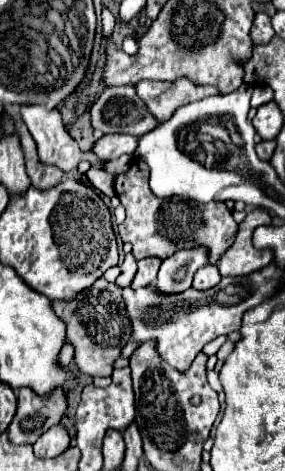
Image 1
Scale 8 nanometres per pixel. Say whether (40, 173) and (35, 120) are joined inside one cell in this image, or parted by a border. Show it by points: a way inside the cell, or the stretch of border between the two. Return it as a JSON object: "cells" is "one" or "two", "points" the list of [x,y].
{"cells":"two","points":[[17,108],[24,124],[32,135],[33,141],[36,143],[40,160],[43,163],[57,166],[66,174]]}

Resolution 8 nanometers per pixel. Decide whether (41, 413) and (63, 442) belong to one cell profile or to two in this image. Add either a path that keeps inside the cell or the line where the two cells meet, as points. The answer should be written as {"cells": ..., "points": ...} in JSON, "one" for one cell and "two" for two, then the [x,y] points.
{"cells":"two","points":[[33,445],[36,443],[36,440],[38,440],[38,438],[40,438],[40,436],[44,434],[44,432],[50,430],[52,426],[59,425]]}

